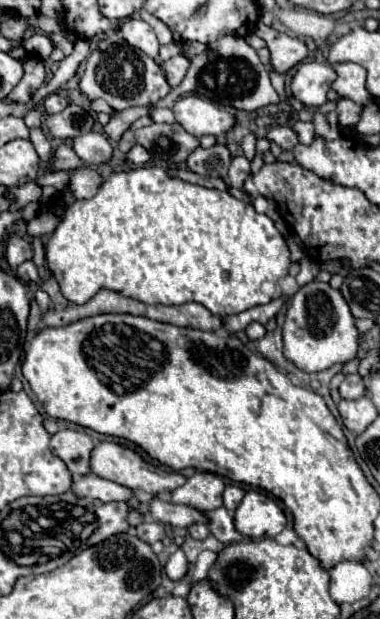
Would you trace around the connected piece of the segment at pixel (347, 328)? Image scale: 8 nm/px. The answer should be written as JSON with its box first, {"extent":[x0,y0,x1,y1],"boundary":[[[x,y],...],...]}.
{"extent":[283,281,359,373],"boundary":[[[311,281],[289,299],[283,323],[283,355],[301,371],[317,373],[357,357],[359,331],[343,295],[329,283]]]}

